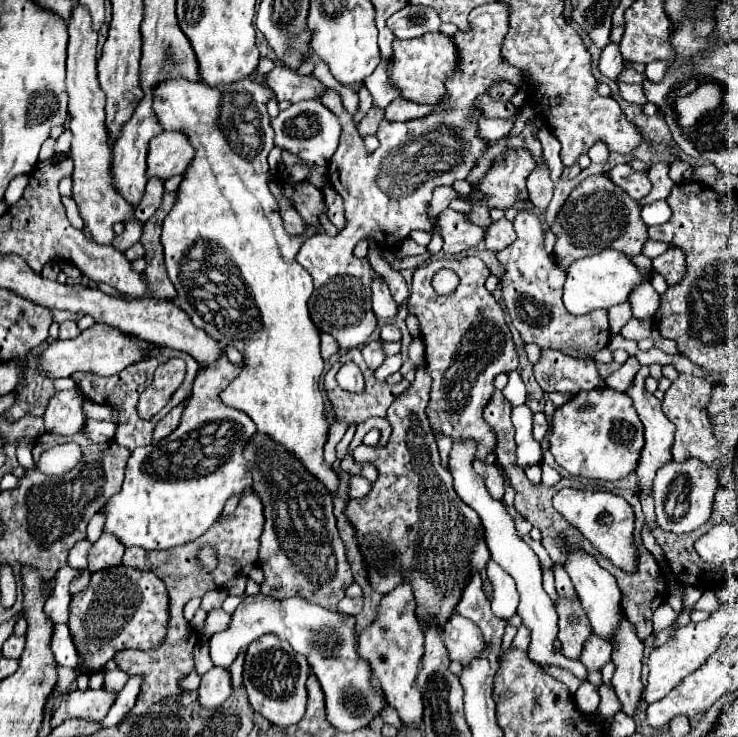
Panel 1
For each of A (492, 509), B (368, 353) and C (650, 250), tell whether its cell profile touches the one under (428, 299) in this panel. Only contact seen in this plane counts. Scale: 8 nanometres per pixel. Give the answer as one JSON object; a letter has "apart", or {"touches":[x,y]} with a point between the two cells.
{"A":{"touches":[469,440]},"B":"apart","C":"apart"}

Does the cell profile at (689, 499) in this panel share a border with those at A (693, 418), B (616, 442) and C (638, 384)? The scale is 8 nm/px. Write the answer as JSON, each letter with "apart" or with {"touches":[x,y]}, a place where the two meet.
{"A":{"touches":[694,457]},"B":"apart","C":{"touches":[655,475]}}

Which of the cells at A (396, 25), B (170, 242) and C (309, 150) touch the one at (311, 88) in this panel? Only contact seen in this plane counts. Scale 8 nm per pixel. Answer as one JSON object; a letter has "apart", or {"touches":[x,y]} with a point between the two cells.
{"A":"apart","B":{"touches":[269,85]},"C":{"touches":[305,99]}}

